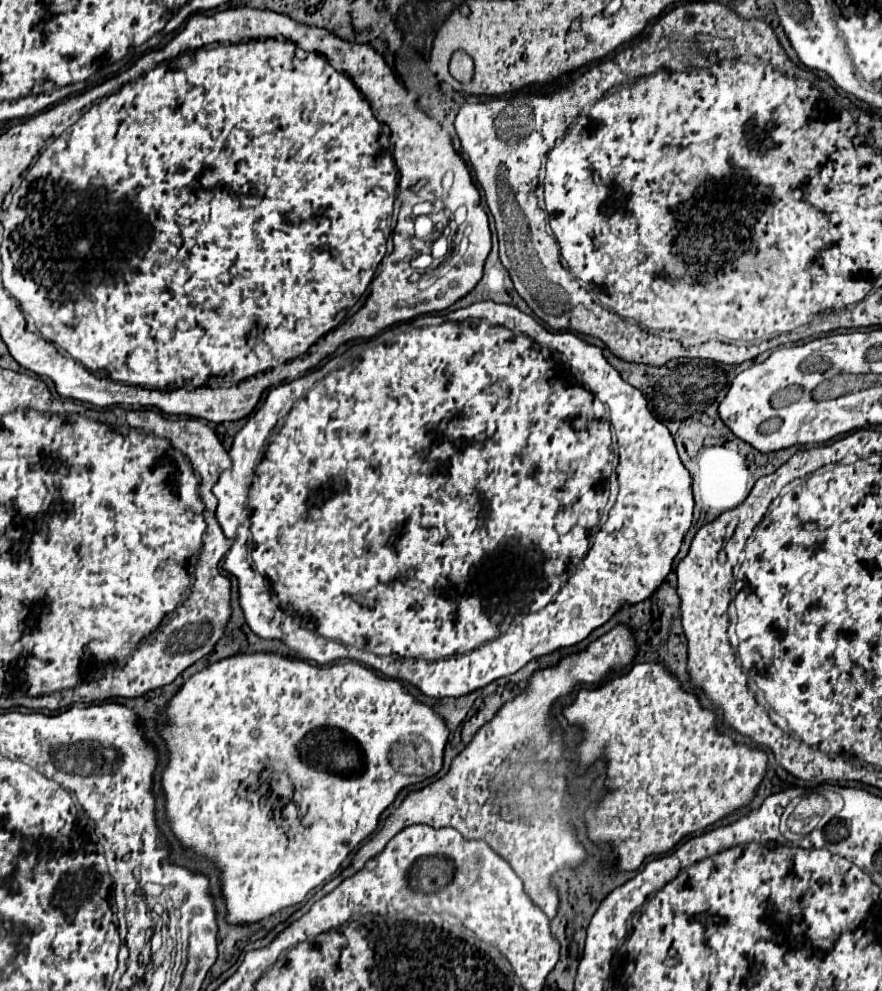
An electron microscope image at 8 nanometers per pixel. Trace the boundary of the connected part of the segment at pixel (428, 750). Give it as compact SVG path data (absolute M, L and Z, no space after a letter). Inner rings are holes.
M254 652L254 654L234 654L188 678L184 686L172 696L166 708L162 736L166 738L166 746L170 752L170 762L166 770L162 772L162 790L166 794L166 814L172 824L172 832L188 848L188 854L208 856L212 862L218 864L222 872L222 892L228 904L228 922L248 924L248 922L262 920L286 906L302 902L316 886L320 886L324 880L334 876L334 872L342 868L346 856L350 856L350 852L358 846L358 842L362 842L368 834L372 834L380 814L394 802L396 794L404 786L420 782L422 778L428 778L442 768L442 756L444 756L448 730L442 724L442 718L432 708L424 706L412 694L408 694L400 682L392 678L382 678L358 662L342 660L338 664L320 666L306 660L290 660L276 652ZM362 744L368 744L368 754L364 752ZM280 774L286 774L288 780L292 782L292 798L282 808L274 808L266 804L264 800L270 798L270 792L272 792L270 784ZM252 776L254 776L254 784L246 788L246 796L242 796L240 782Z

